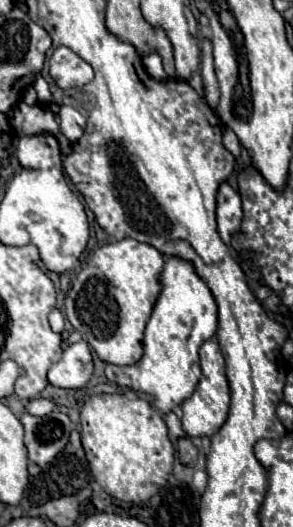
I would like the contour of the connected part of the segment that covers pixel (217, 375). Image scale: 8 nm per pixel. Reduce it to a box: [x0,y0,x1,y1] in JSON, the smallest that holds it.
[181,340,231,438]

